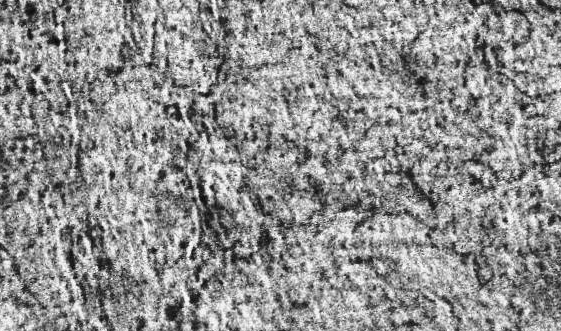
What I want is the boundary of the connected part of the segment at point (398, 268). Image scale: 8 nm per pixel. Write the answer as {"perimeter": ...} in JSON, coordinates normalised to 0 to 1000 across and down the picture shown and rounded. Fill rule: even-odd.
{"perimeter":[[[663,644],[631,692],[631,704],[599,764],[617,789],[656,795],[674,831],[709,873],[759,873],[788,903],[809,903],[845,885],[856,864],[843,825],[843,804],[827,801],[802,770],[781,764],[756,704],[752,674],[727,644]]]}

